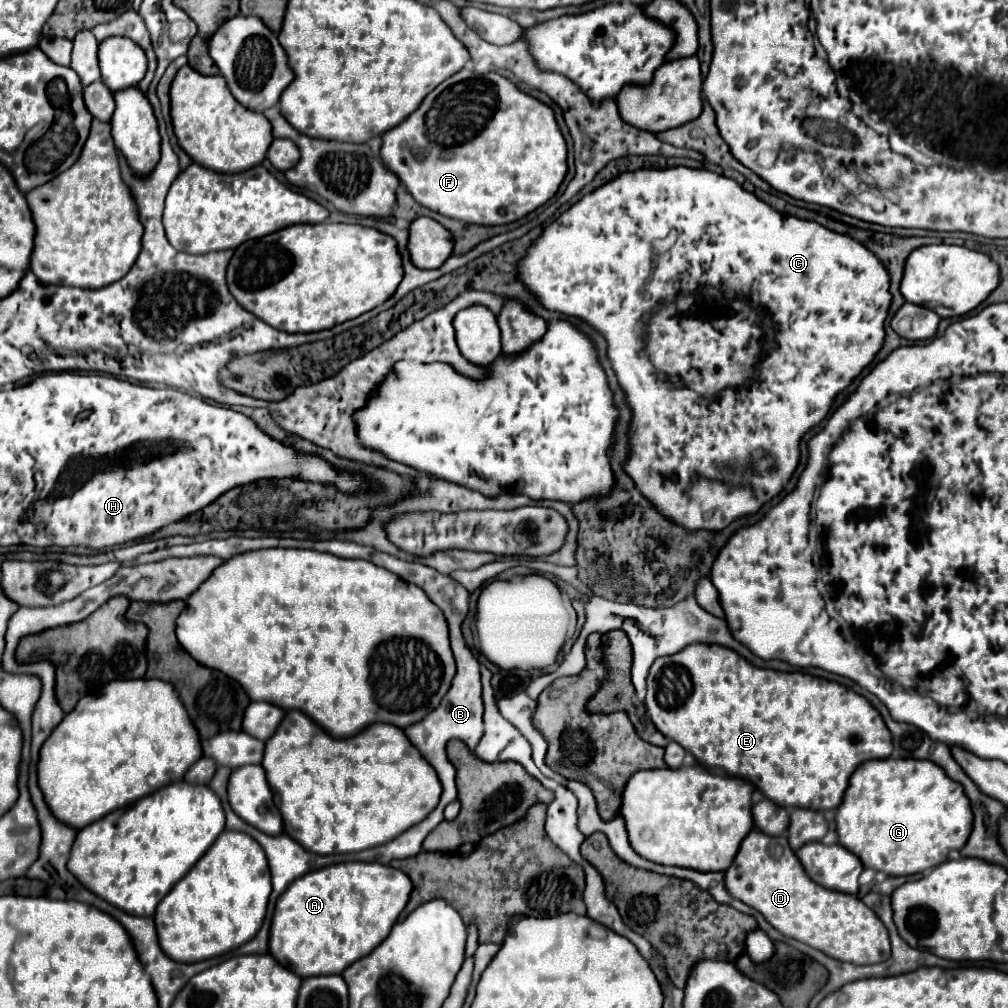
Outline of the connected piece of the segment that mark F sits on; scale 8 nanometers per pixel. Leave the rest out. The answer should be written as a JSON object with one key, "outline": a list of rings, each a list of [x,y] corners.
{"outline":[[[462,68],[438,84],[402,124],[382,136],[380,156],[414,196],[414,200],[442,216],[464,224],[496,226],[524,218],[550,200],[566,176],[566,142],[550,106],[520,92],[496,72],[478,74]]]}

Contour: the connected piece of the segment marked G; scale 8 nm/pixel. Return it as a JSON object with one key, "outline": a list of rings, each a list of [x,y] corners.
{"outline":[[[868,760],[850,776],[844,800],[836,808],[836,832],[838,844],[854,852],[862,860],[864,868],[880,870],[890,876],[908,876],[934,868],[948,860],[950,850],[964,848],[968,832],[972,832],[972,810],[962,784],[948,780],[946,772],[930,760]]]}

